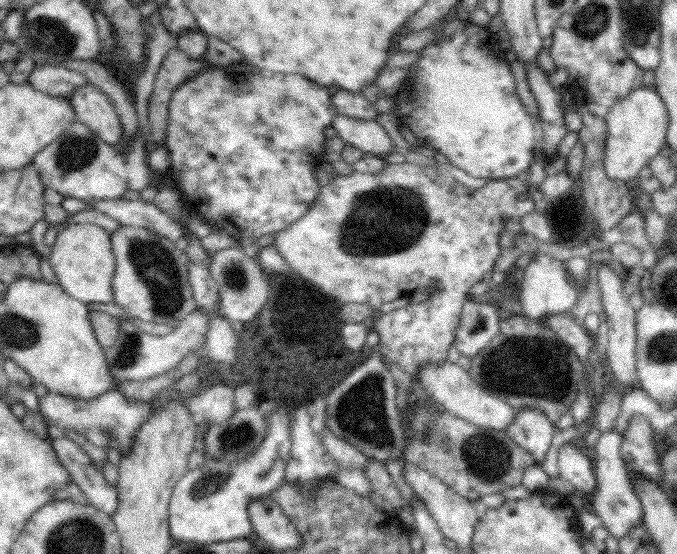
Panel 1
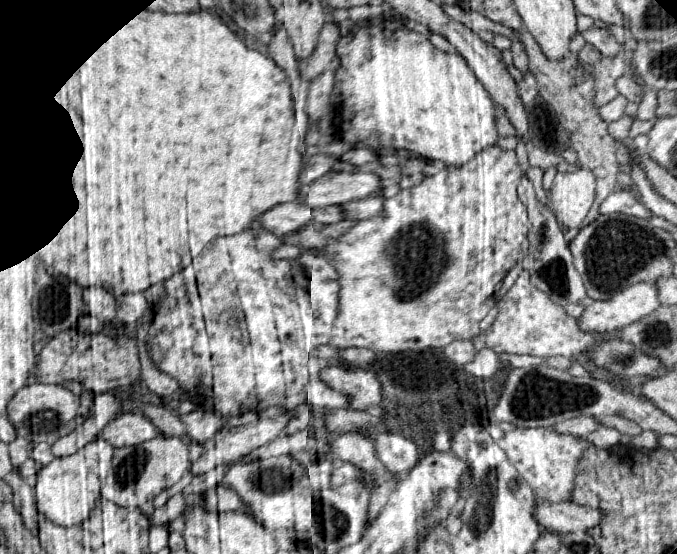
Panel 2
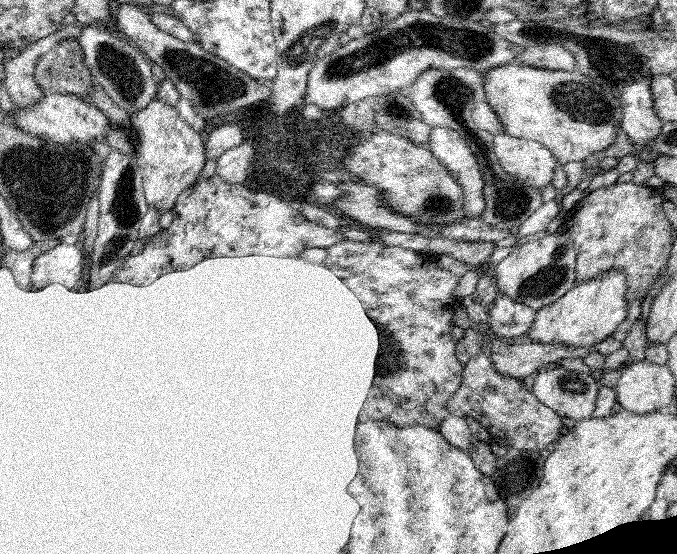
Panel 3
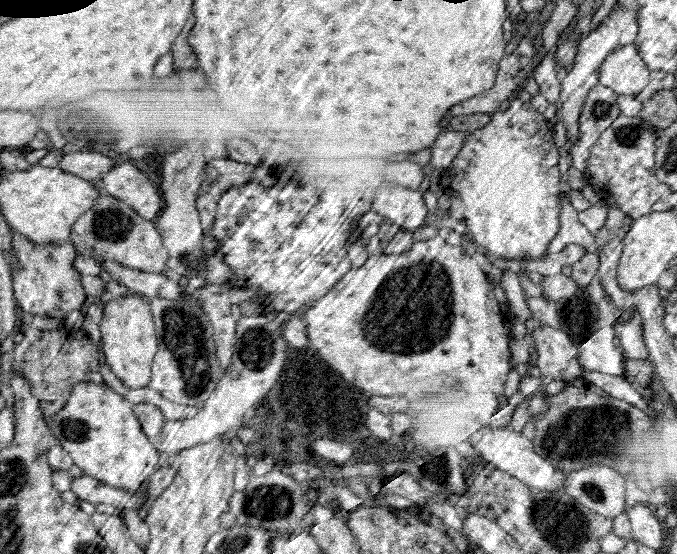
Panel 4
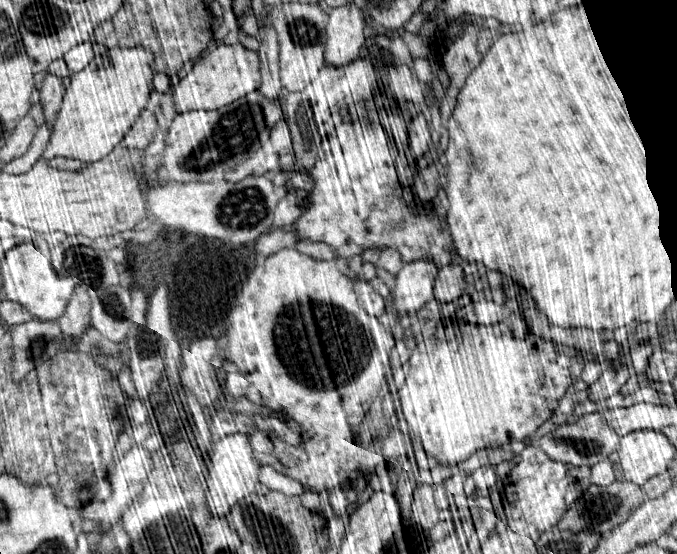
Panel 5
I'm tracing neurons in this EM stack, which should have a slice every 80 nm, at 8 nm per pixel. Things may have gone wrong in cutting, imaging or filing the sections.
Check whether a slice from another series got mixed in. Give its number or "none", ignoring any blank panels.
none

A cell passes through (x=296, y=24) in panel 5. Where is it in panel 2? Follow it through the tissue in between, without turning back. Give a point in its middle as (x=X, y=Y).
(x=139, y=473)

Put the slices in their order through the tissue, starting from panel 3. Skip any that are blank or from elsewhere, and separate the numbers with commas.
3, 2, 1, 4, 5

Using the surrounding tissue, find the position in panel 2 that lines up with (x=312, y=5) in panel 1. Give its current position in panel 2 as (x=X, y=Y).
(x=179, y=175)

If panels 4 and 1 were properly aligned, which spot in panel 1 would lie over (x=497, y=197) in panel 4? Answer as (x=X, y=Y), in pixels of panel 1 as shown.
(x=450, y=114)

